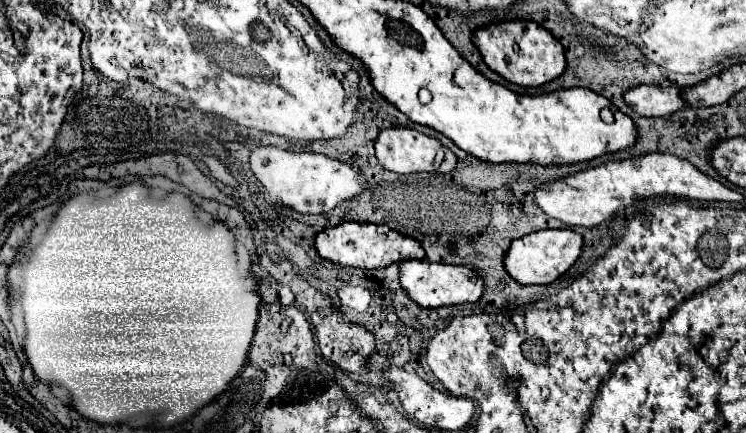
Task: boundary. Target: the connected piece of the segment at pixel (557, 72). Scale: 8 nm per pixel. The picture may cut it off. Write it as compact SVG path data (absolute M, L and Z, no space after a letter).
M508 21L500 25L482 27L474 33L474 43L482 53L484 63L502 75L506 81L512 81L522 87L540 87L558 79L566 69L564 47L548 33L544 27L534 21Z

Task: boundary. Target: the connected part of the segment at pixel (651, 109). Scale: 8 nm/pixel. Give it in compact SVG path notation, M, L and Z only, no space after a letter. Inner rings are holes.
M638 85L624 95L624 101L642 117L666 117L668 113L688 107L688 101L682 97L682 89L656 85Z

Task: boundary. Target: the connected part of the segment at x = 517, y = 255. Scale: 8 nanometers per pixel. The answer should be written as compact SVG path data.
M544 229L514 239L504 263L510 277L516 279L520 285L548 285L556 281L560 275L564 275L576 263L576 259L582 255L582 247L584 247L582 235L570 229Z

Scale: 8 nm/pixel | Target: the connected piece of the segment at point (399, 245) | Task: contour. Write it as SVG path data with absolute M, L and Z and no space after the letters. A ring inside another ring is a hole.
M342 223L338 227L328 227L316 235L316 249L320 257L332 263L340 263L344 267L358 267L358 269L380 269L392 263L400 263L404 259L426 257L422 245L416 239L408 235L400 235L390 227L374 225L374 223Z

